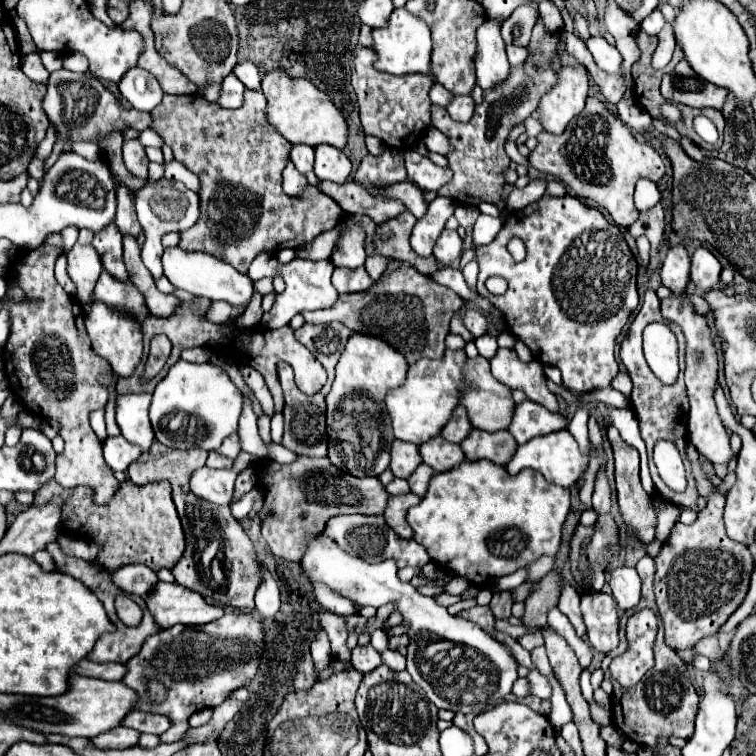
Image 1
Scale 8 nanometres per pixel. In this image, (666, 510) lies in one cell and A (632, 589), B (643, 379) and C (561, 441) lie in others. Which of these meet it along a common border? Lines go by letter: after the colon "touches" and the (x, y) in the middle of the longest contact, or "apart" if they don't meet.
A: apart
B: touches (667, 501)
C: apart

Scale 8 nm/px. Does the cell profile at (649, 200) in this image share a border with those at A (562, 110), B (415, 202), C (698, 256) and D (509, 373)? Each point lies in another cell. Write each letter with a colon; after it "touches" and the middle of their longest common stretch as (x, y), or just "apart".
A: apart
B: apart
C: apart
D: apart

